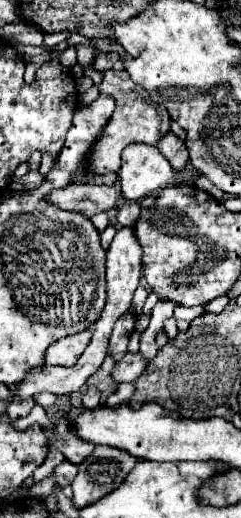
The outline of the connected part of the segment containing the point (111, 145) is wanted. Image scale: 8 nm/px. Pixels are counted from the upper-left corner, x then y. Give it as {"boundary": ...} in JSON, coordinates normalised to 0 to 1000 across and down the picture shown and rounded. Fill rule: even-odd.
{"boundary":[[[423,137],[423,156],[398,168],[415,172],[415,180],[473,183],[473,191],[481,191],[473,222],[456,226],[448,245],[407,264],[407,272],[398,272],[398,280],[373,295],[373,307],[365,307],[365,330],[432,338],[432,334],[456,334],[456,330],[498,330],[498,295],[523,280],[539,280],[539,276],[647,280],[664,272],[664,264],[680,264],[705,253],[714,226],[697,222],[689,210],[639,207],[589,183],[573,183],[564,176],[498,172],[490,160],[481,160],[481,137]]]}

